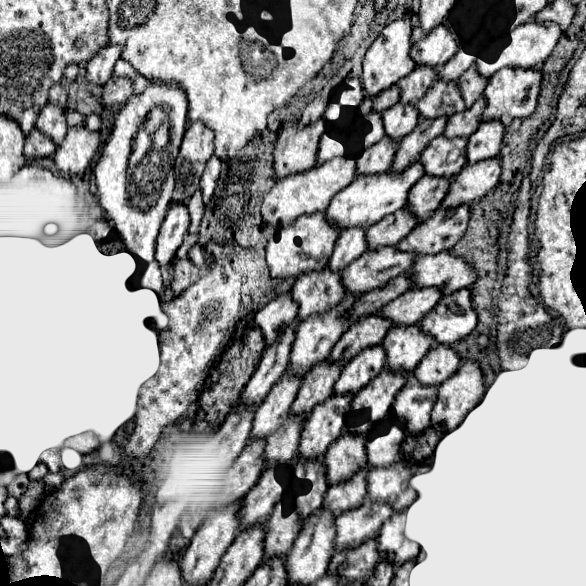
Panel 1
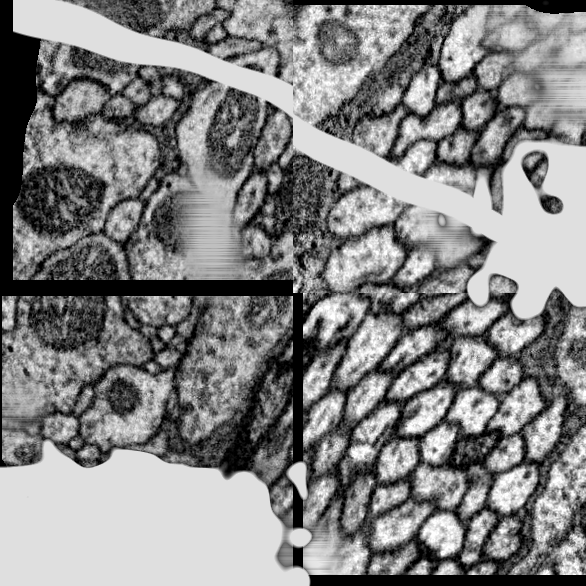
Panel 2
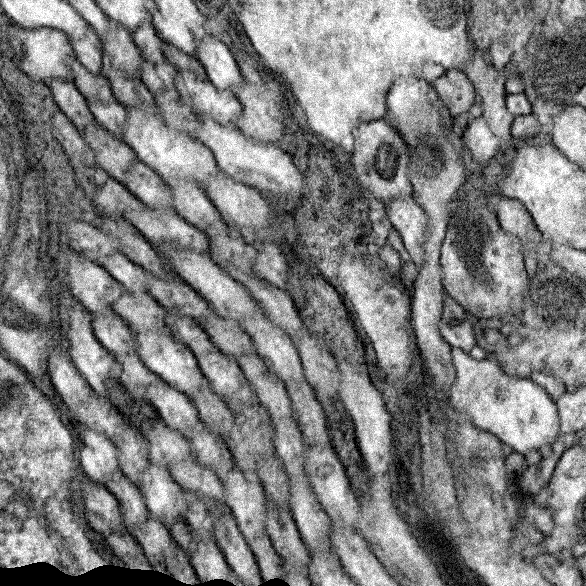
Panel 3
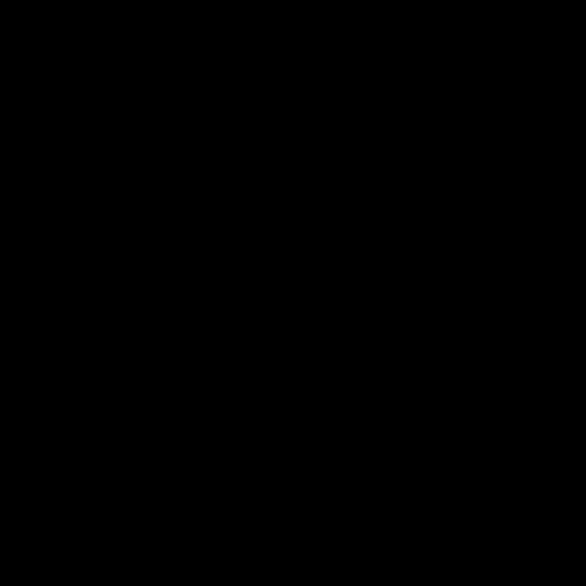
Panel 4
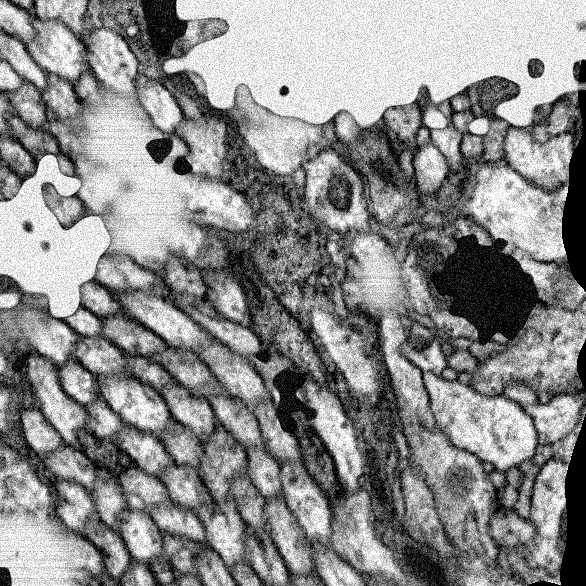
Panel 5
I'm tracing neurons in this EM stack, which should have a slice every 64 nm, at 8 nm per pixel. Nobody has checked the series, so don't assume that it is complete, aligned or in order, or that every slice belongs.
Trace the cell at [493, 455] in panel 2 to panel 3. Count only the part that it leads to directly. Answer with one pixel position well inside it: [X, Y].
[97, 415]

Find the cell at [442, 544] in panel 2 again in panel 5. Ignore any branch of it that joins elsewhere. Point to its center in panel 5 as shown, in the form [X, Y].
[140, 535]

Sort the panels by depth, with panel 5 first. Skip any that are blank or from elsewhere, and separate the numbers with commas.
5, 3, 1, 2

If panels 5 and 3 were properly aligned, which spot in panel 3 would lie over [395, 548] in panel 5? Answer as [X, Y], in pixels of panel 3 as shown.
[408, 521]

